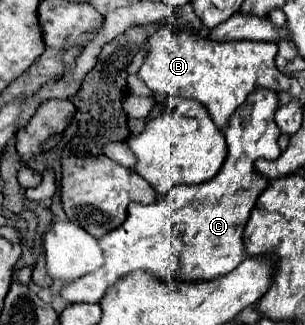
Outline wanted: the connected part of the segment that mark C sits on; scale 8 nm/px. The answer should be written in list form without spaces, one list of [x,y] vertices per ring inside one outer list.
[[[255,87],[229,119],[225,129],[227,159],[221,171],[199,185],[175,185],[151,205],[131,203],[125,223],[99,239],[105,253],[103,267],[63,287],[61,297],[69,303],[99,303],[109,285],[137,269],[177,281],[211,281],[233,271],[247,257],[243,229],[257,197],[267,187],[267,179],[255,175],[255,159],[277,159],[281,153],[277,145],[281,131],[273,117],[277,105],[275,91]]]

